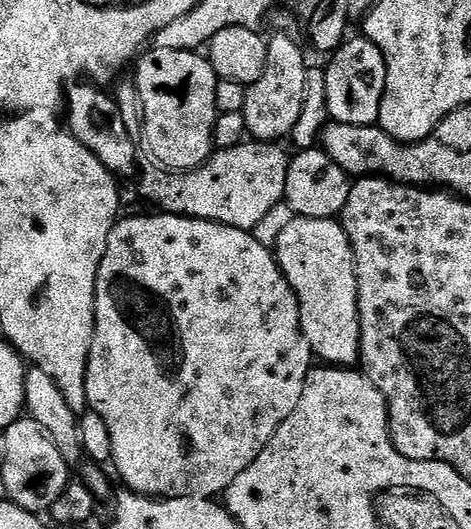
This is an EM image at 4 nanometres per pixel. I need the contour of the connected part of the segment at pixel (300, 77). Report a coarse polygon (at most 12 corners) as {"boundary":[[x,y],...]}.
{"boundary":[[286,33],[241,113],[255,142],[289,138],[304,111],[308,64]]}

